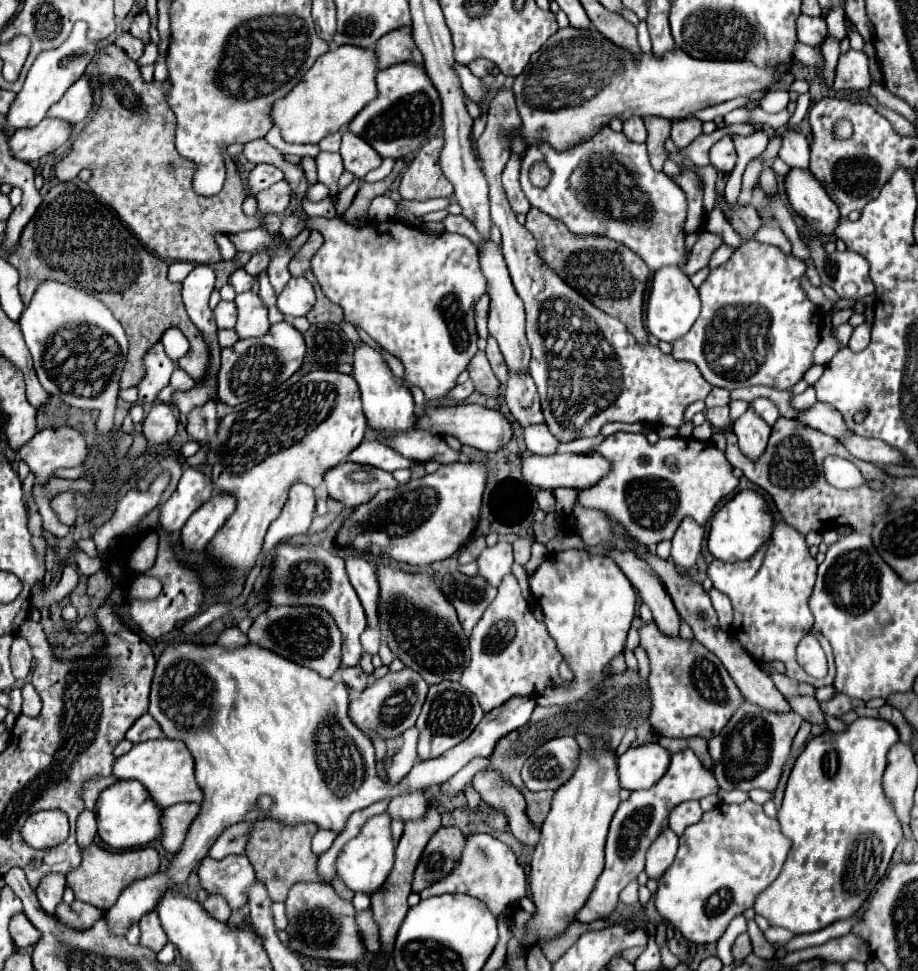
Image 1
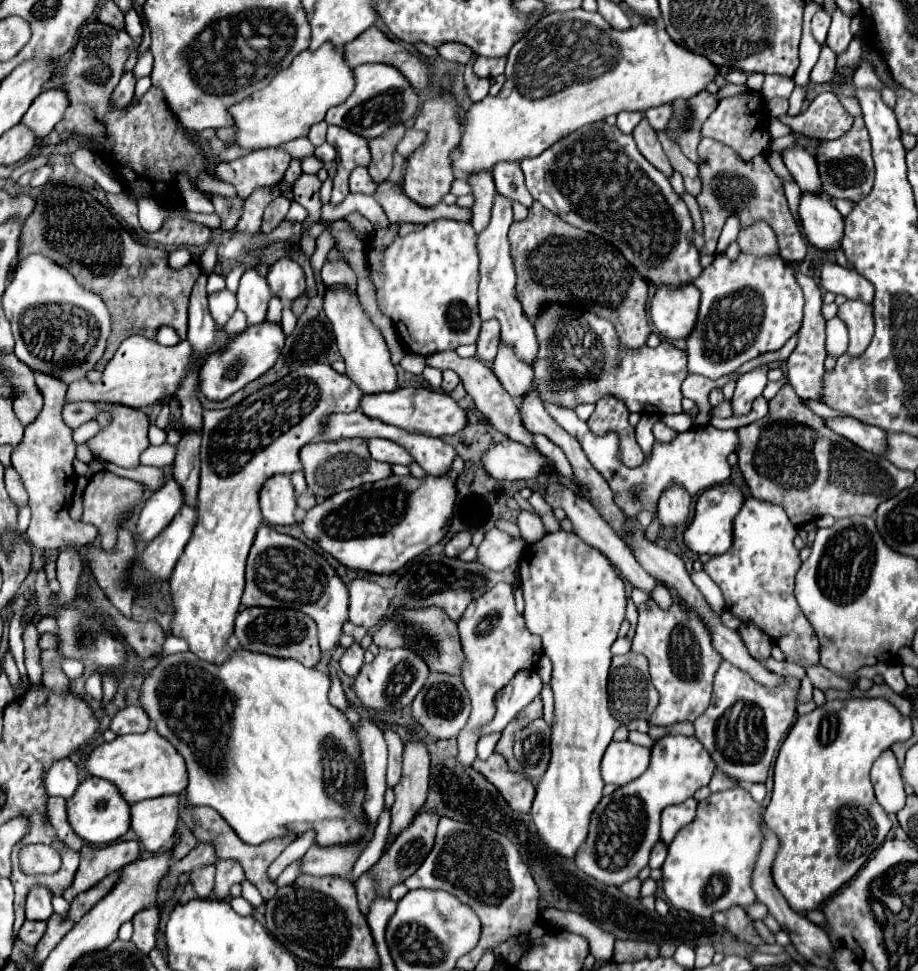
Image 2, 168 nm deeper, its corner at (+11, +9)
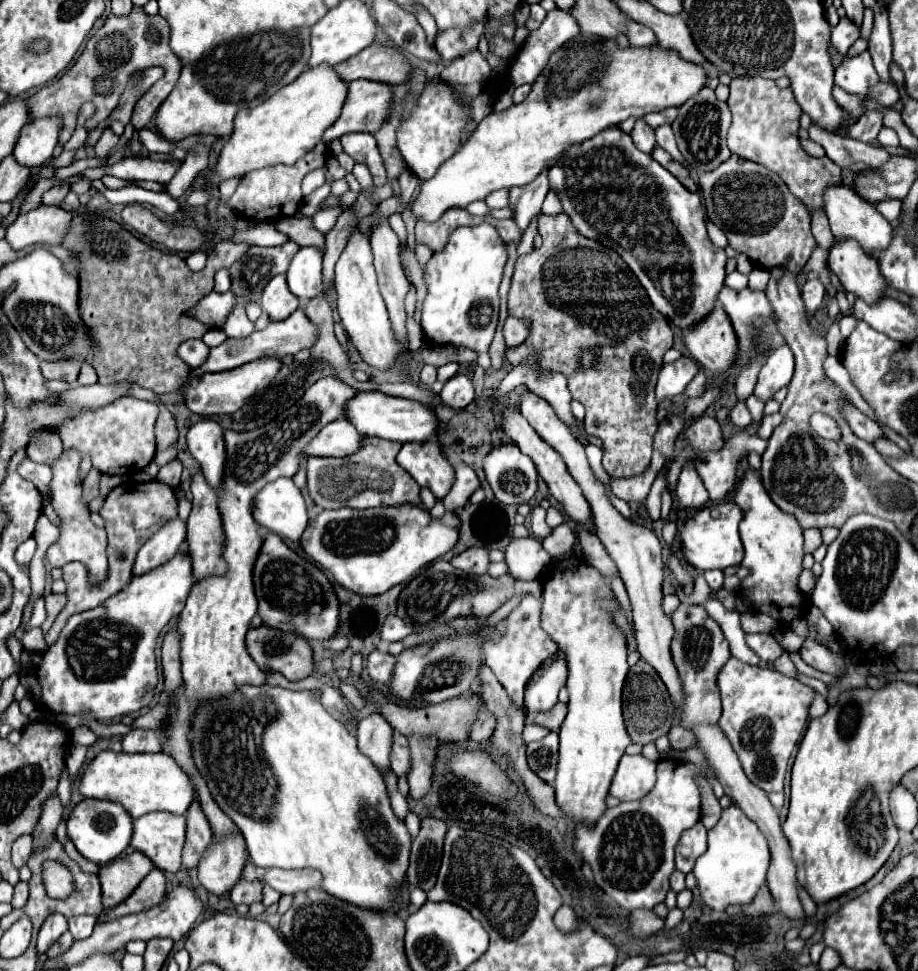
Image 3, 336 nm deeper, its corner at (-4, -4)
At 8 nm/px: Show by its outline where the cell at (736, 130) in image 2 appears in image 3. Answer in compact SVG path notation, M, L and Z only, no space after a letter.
M736 77L730 83L728 107L732 111L732 125L728 131L728 149L742 157L750 159L758 165L764 165L772 173L778 173L782 181L792 189L796 197L800 197L808 211L822 209L822 191L824 185L832 185L840 181L840 167L828 159L816 159L804 153L798 143L798 117L802 113L800 105L792 97L790 89L778 89L772 79L762 77Z

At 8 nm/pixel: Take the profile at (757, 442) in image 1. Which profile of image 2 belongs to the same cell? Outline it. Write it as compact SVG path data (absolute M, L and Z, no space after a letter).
M761 364L737 380L737 388L735 388L735 394L731 400L733 402L733 414L741 416L741 414L749 412L753 400L757 396L761 396L763 388L767 386L767 372L769 372L769 366Z

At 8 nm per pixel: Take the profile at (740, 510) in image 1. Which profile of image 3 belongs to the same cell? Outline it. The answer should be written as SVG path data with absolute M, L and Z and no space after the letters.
M722 501L722 503L712 503L692 515L688 523L682 527L680 537L682 537L682 547L684 547L684 557L688 563L696 569L726 569L732 565L740 565L744 557L744 547L738 535L738 523L742 521L744 511L734 503L734 501Z

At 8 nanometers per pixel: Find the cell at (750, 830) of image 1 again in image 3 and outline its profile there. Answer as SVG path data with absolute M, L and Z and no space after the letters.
M736 805L722 811L716 827L708 831L708 849L696 859L692 869L700 899L712 911L726 911L730 905L748 905L766 883L770 863L768 843L754 821L750 821Z

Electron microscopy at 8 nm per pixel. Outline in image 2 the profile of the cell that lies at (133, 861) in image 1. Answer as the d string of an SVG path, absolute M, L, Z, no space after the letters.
M115 842L105 848L93 848L85 844L81 848L81 864L77 870L77 876L73 880L73 886L63 894L67 902L73 902L73 898L81 892L87 892L97 882L101 882L111 872L135 862L139 858L139 842Z

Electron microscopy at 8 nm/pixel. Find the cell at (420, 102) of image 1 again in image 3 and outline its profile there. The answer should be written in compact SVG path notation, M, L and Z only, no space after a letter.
M352 81L348 85L348 101L340 119L326 129L324 141L330 143L346 133L376 135L388 121L394 103L392 85L380 81Z

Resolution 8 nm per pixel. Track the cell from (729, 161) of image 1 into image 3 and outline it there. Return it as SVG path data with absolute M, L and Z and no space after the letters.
M732 155L714 171L702 173L700 187L708 217L726 233L728 245L734 251L744 253L754 265L764 269L784 265L796 275L804 271L816 245L810 233L810 213L776 173Z

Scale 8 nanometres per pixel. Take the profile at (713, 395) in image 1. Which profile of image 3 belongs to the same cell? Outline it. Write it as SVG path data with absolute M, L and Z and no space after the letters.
M736 403L736 405L732 407L730 419L732 419L732 423L734 423L736 427L740 427L740 429L744 429L744 427L748 427L748 425L752 423L750 413L748 413L748 409L746 409L744 403Z

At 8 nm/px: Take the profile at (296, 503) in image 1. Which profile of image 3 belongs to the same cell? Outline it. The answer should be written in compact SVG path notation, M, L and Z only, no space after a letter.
M282 477L266 485L254 499L254 519L280 537L300 541L308 525L308 511L294 481Z

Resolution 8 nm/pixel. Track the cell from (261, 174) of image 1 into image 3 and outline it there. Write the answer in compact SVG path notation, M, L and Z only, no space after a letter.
M326 143L316 145L316 149L308 151L300 161L296 161L294 165L274 165L274 167L266 167L260 171L250 171L248 175L242 177L238 189L234 191L234 195L226 201L226 205L250 219L256 221L264 221L264 219L278 219L278 217L286 217L286 215L294 215L298 211L298 205L302 201L302 191L300 191L300 183L304 179L304 175L312 169L318 169L326 163L328 157L328 147Z

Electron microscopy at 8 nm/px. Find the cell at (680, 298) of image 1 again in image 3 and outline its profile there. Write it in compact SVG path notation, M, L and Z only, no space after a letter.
M718 305L704 319L700 319L698 323L684 329L684 345L686 345L688 353L700 365L704 365L704 369L708 369L712 373L722 373L724 369L728 369L728 365L732 363L732 357L736 353L736 337L732 337L732 325L730 325L724 309Z

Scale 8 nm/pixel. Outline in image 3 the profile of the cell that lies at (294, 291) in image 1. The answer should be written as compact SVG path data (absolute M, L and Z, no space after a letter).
M302 247L290 263L286 273L288 289L298 299L316 299L324 291L322 281L322 253L316 247Z

